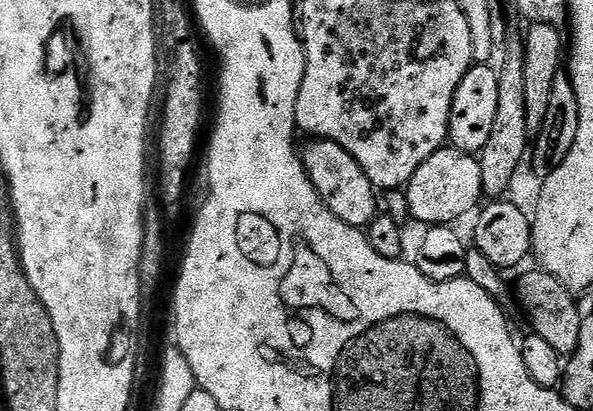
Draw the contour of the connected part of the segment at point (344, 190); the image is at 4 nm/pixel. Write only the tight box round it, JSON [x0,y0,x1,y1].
[301,139,379,229]

